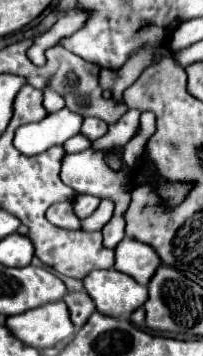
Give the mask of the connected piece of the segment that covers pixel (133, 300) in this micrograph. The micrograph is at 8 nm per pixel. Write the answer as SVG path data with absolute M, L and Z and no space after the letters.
M111 268L111 270L95 270L83 282L85 282L85 290L93 298L97 310L101 314L107 314L107 316L129 316L137 308L141 308L143 302L147 300L147 286L141 286L129 274L123 274L123 272L115 270L115 268Z

